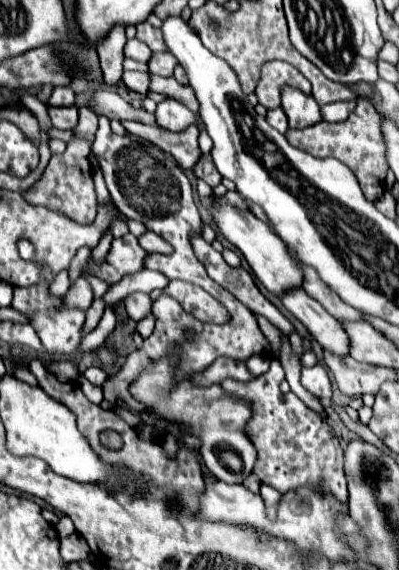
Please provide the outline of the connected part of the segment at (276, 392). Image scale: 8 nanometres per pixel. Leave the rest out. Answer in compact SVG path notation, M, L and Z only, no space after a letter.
M277 359L271 361L267 373L255 377L253 381L241 383L235 379L225 379L221 387L225 387L225 395L233 395L235 399L243 399L251 405L253 417L245 425L245 435L257 449L255 475L275 487L279 493L297 489L301 485L315 485L331 491L339 501L347 501L347 481L343 475L343 449L339 439L327 425L327 421L311 411L295 393L281 393L281 363Z

